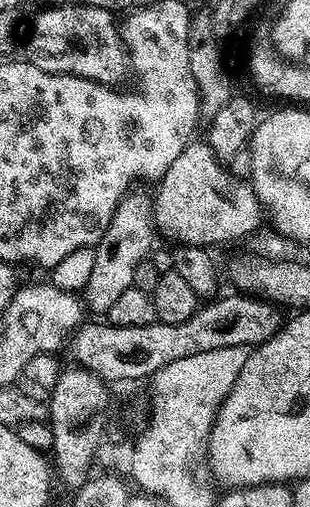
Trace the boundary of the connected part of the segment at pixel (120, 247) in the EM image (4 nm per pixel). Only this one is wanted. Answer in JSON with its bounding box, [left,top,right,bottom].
[82,190,154,316]

